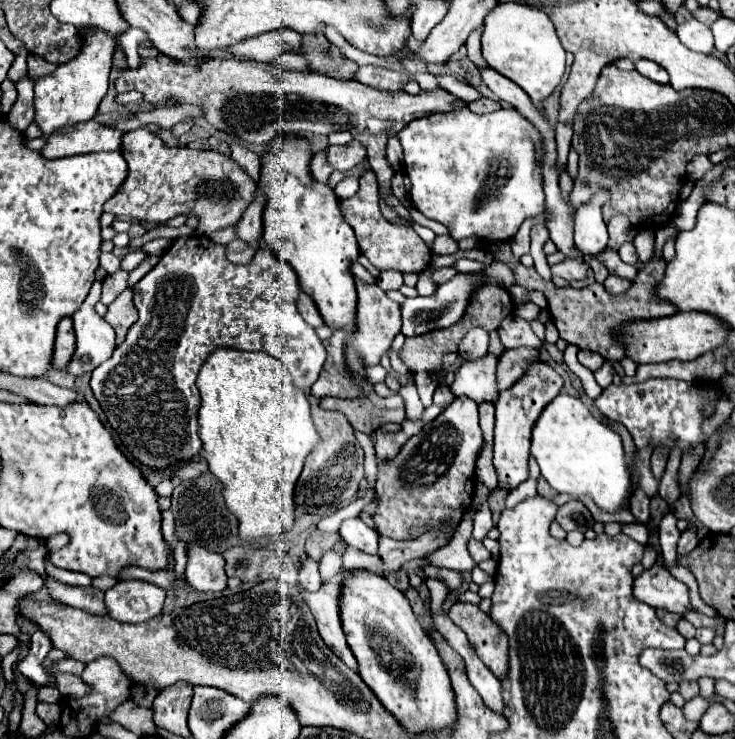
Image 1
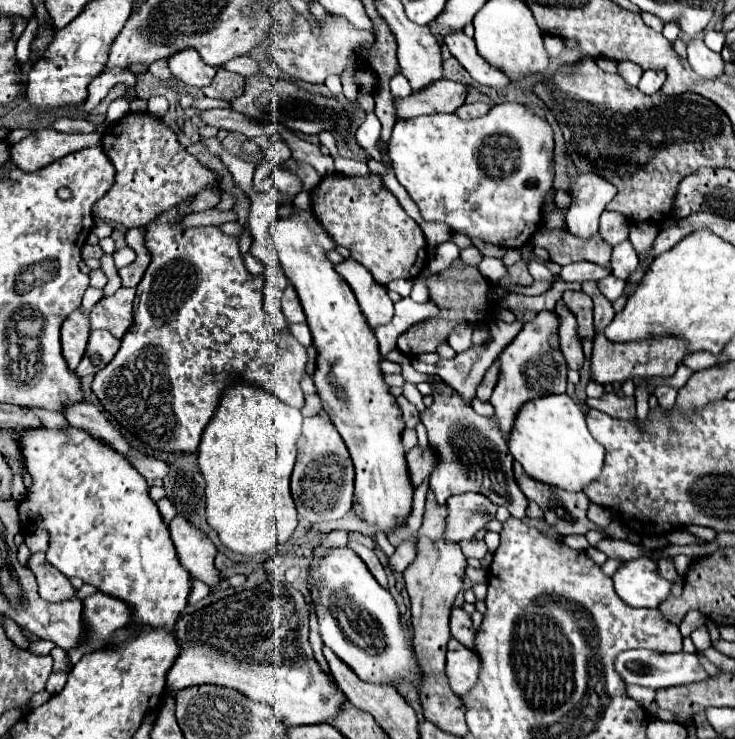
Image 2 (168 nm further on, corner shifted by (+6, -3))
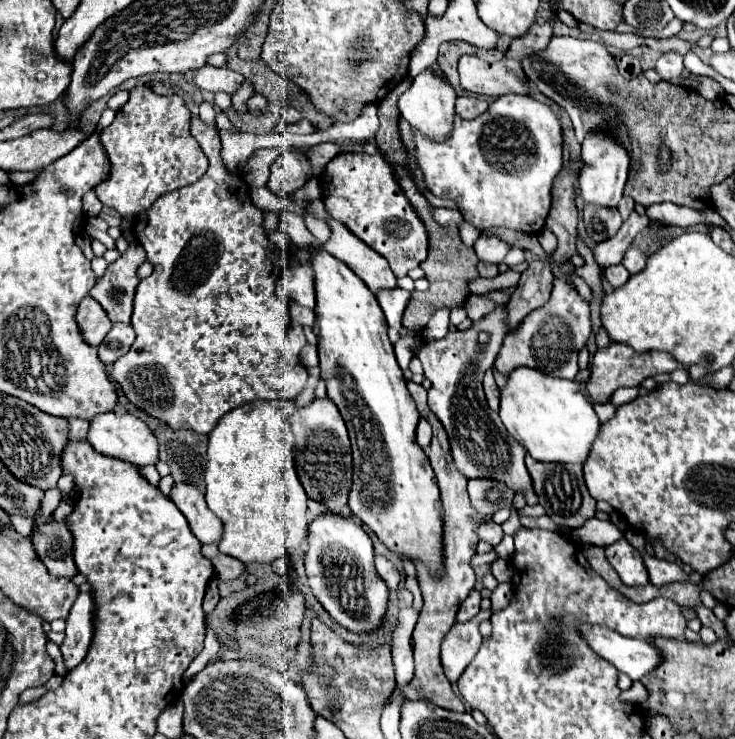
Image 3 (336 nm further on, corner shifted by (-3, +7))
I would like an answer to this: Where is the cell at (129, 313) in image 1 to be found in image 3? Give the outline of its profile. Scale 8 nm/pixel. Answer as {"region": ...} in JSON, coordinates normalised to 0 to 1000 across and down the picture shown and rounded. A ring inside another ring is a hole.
{"region":[[[177,332],[169,345],[163,345],[144,369],[122,391],[122,399],[141,415],[150,434],[177,437],[180,405],[190,383],[185,364],[199,353],[199,342],[190,332]]]}

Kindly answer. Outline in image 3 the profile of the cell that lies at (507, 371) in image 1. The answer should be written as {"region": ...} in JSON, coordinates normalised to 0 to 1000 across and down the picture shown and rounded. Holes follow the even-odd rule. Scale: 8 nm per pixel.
{"region":[[[664,499],[661,507],[659,507],[659,532],[661,532],[661,543],[664,543],[667,553],[669,553],[669,556],[678,556],[678,545],[680,545],[678,535],[680,535],[680,529],[678,529],[678,524],[675,524],[675,518],[672,518],[669,499]]]}

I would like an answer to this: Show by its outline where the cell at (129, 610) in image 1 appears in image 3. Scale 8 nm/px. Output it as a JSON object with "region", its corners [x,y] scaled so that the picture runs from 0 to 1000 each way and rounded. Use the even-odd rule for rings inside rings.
{"region":[[[109,802],[101,813],[93,835],[90,835],[90,854],[87,854],[87,870],[82,873],[87,897],[93,905],[101,905],[106,897],[114,894],[125,859],[128,859],[128,811],[122,802]]]}

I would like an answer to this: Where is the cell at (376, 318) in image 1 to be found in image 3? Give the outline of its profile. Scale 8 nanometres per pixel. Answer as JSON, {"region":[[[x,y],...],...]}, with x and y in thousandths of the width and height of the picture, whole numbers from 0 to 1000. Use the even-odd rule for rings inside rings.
{"region":[[[446,294],[444,302],[446,302],[452,318],[438,334],[452,348],[471,356],[509,396],[514,391],[536,391],[539,388],[539,375],[531,367],[528,353],[522,353],[506,334],[501,334],[493,323],[487,323],[463,299]]]}

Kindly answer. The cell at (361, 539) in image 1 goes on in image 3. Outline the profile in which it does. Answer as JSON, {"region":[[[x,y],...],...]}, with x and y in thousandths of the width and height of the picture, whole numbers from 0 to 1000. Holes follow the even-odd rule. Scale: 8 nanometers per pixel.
{"region":[[[512,751],[512,773],[514,773],[517,783],[522,783],[522,789],[528,792],[531,800],[536,800],[536,797],[541,794],[541,789],[544,789],[544,775],[536,770],[536,765],[533,765],[525,754]]]}

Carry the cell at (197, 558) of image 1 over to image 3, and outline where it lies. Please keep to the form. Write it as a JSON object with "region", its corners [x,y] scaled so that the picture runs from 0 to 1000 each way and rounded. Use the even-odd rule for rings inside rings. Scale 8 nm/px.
{"region":[[[237,654],[229,670],[239,681],[239,686],[250,694],[259,708],[261,721],[272,729],[272,735],[297,735],[302,727],[302,705],[286,694],[278,670],[264,662],[259,654]]]}

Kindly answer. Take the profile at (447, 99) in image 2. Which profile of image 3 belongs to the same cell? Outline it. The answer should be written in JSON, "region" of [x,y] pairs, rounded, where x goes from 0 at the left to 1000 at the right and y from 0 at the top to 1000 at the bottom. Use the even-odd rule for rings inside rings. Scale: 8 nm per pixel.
{"region":[[[694,64],[691,74],[678,85],[661,85],[648,74],[626,77],[629,120],[664,131],[683,131],[691,126],[718,129],[718,107],[707,91],[716,74],[721,74],[721,66]]]}

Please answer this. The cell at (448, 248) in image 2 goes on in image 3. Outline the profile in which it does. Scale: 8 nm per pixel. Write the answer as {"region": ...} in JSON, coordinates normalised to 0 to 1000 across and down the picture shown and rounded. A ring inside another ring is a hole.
{"region":[[[629,299],[626,302],[626,321],[629,321],[629,326],[637,332],[637,334],[642,334],[645,332],[645,326],[650,323],[650,318],[653,318],[653,313],[645,307],[645,304],[639,304],[639,302],[634,302],[634,299]]]}

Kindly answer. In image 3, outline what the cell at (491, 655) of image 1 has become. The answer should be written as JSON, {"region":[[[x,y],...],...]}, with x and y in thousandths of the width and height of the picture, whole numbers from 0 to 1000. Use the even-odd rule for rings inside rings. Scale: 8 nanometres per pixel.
{"region":[[[642,797],[642,800],[639,800],[639,805],[634,808],[634,813],[626,819],[620,840],[631,843],[631,840],[639,840],[642,835],[648,835],[648,832],[650,832],[650,827],[653,827],[653,813],[656,813],[656,808],[653,808],[653,800]]]}

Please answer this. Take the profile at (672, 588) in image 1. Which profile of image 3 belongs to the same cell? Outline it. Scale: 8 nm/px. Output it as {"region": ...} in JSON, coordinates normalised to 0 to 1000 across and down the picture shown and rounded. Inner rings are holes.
{"region":[[[844,729],[827,737],[824,756],[835,767],[835,773],[844,778],[849,792],[879,792],[882,789],[876,759],[871,748],[852,729]]]}

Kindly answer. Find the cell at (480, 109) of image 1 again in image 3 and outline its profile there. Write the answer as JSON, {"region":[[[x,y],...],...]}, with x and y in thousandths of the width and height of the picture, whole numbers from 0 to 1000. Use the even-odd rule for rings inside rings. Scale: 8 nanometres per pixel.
{"region":[[[629,129],[620,134],[620,156],[629,161],[645,161],[645,158],[656,156],[661,150],[661,145],[664,145],[661,137],[642,131],[642,129]]]}

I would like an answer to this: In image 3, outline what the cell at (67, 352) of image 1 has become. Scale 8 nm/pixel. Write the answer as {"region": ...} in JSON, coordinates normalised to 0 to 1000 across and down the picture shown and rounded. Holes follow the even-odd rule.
{"region":[[[117,399],[109,407],[103,432],[106,432],[106,440],[109,440],[109,448],[112,448],[114,459],[122,467],[136,467],[141,461],[141,456],[147,453],[147,448],[152,445],[152,434],[147,432],[144,421],[122,399]]]}

